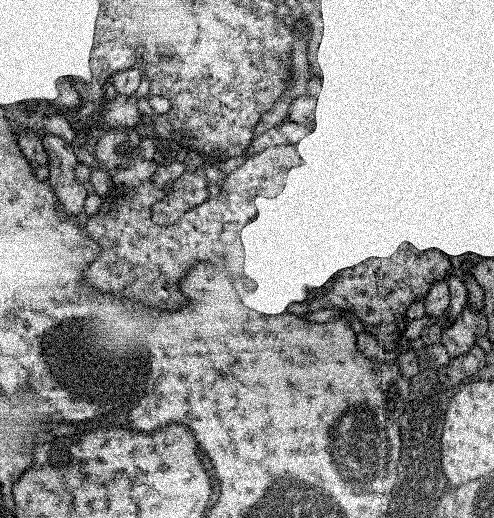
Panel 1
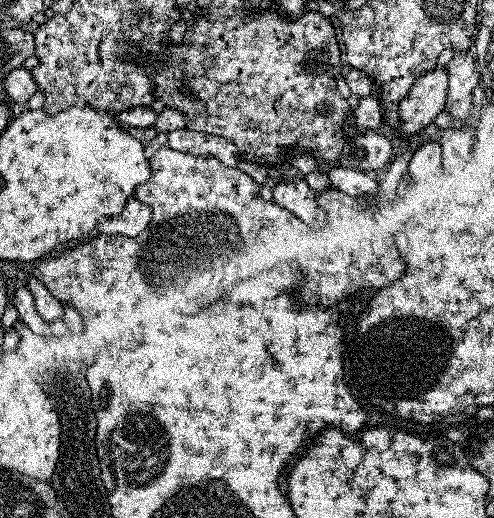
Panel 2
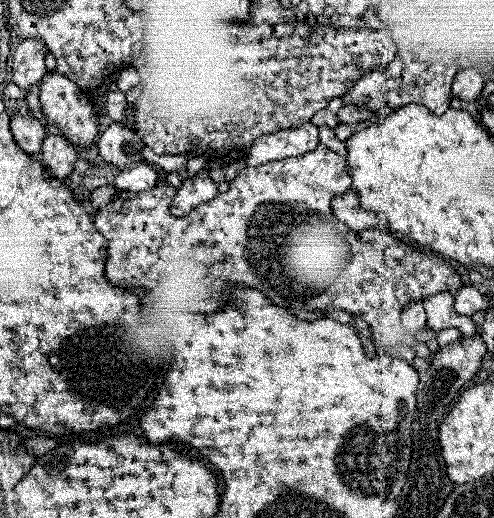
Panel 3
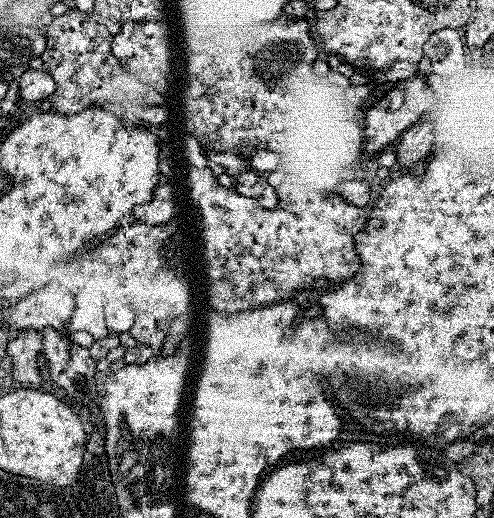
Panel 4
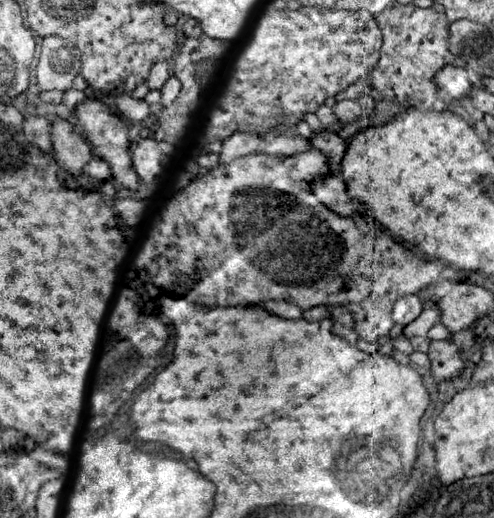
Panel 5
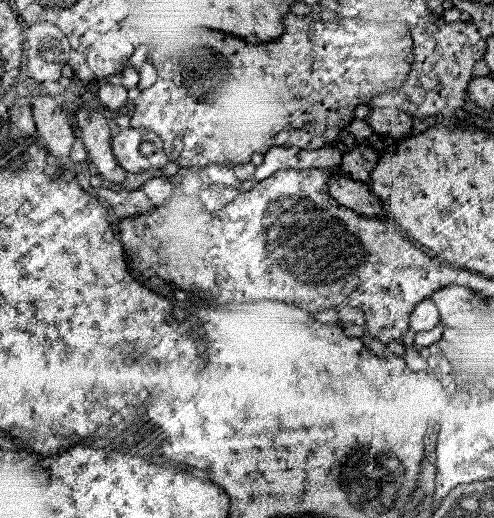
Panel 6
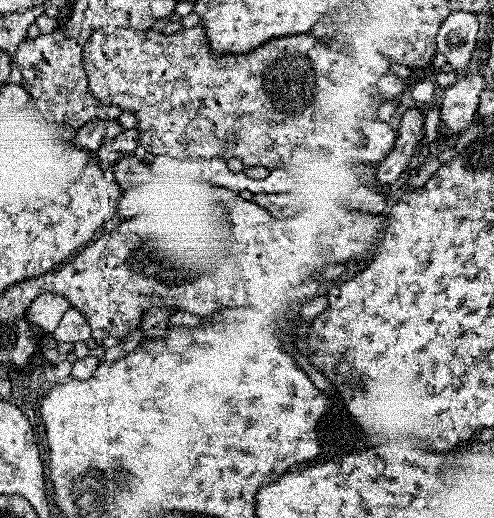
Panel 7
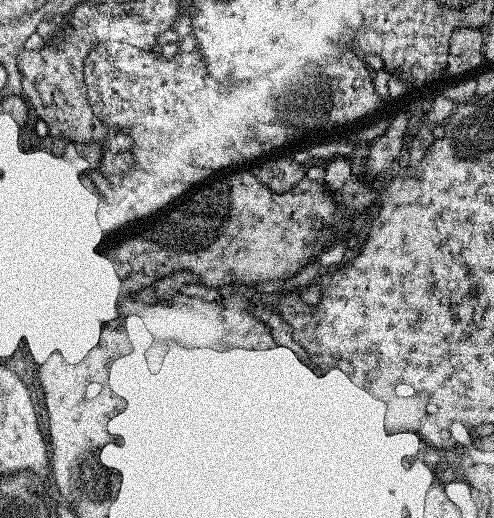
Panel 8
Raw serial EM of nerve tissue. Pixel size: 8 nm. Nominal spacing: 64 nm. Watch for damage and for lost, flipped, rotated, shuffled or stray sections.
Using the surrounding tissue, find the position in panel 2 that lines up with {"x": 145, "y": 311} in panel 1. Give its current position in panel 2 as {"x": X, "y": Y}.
{"x": 356, "y": 307}

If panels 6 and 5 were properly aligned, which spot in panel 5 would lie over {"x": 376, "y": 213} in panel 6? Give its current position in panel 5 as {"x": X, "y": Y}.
{"x": 355, "y": 207}

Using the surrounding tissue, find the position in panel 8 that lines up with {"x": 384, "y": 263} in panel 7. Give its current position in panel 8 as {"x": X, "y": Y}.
{"x": 381, "y": 251}

